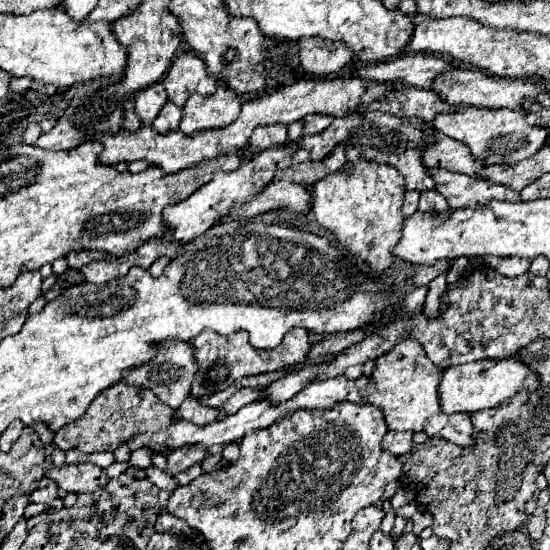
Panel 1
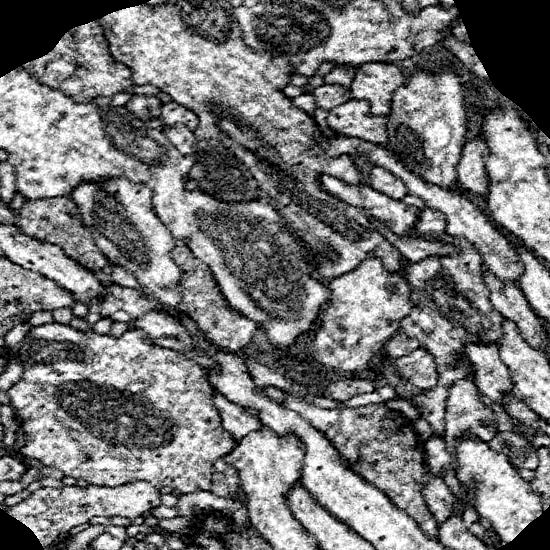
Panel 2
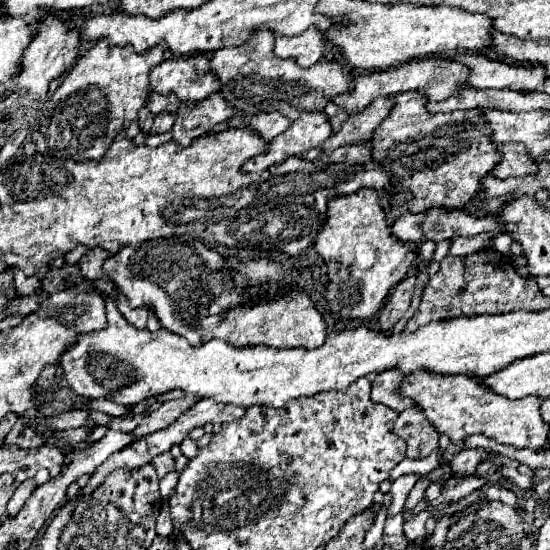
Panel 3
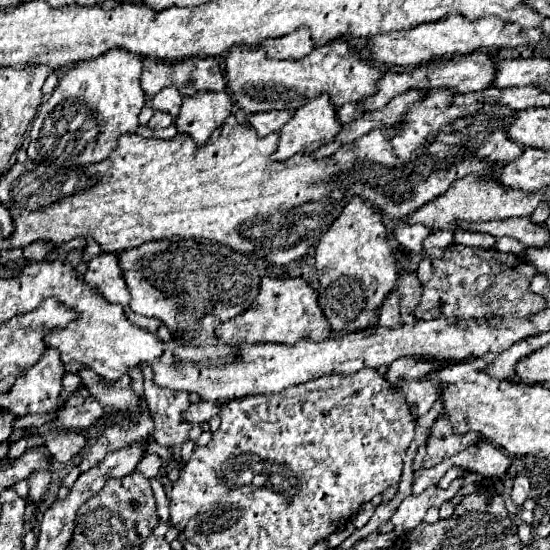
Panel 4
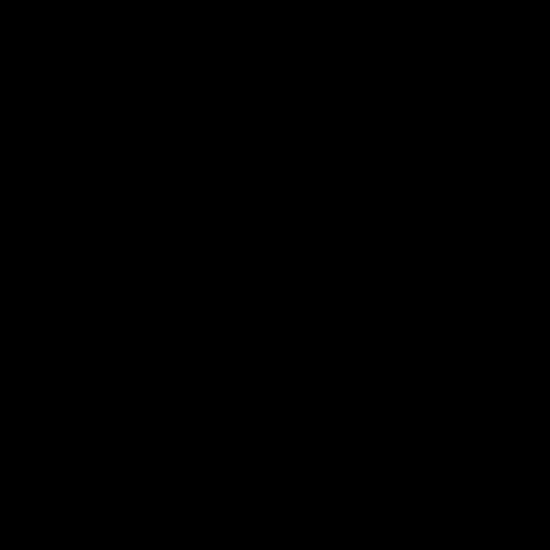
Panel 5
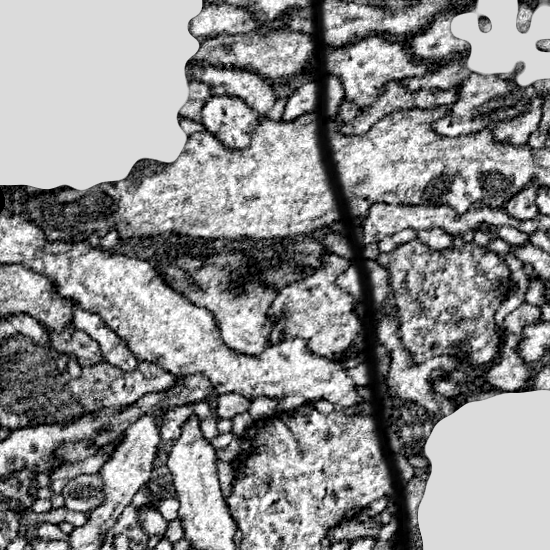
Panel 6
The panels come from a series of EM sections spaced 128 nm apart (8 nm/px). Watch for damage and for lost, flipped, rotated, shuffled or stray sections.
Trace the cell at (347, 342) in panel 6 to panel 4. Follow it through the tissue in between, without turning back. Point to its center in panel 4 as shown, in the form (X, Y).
(287, 311)

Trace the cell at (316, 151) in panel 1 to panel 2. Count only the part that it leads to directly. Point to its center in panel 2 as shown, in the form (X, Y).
(451, 310)

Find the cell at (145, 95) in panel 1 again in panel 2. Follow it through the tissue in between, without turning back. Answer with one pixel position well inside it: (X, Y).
(344, 75)

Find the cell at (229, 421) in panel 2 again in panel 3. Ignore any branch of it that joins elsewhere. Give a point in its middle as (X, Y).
(386, 390)

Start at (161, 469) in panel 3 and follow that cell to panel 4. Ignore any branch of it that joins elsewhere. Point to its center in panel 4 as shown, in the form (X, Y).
(149, 466)

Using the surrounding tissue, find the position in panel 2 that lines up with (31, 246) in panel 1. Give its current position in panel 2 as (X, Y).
(151, 63)

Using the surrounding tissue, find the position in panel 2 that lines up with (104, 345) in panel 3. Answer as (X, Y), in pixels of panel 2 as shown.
(116, 180)

